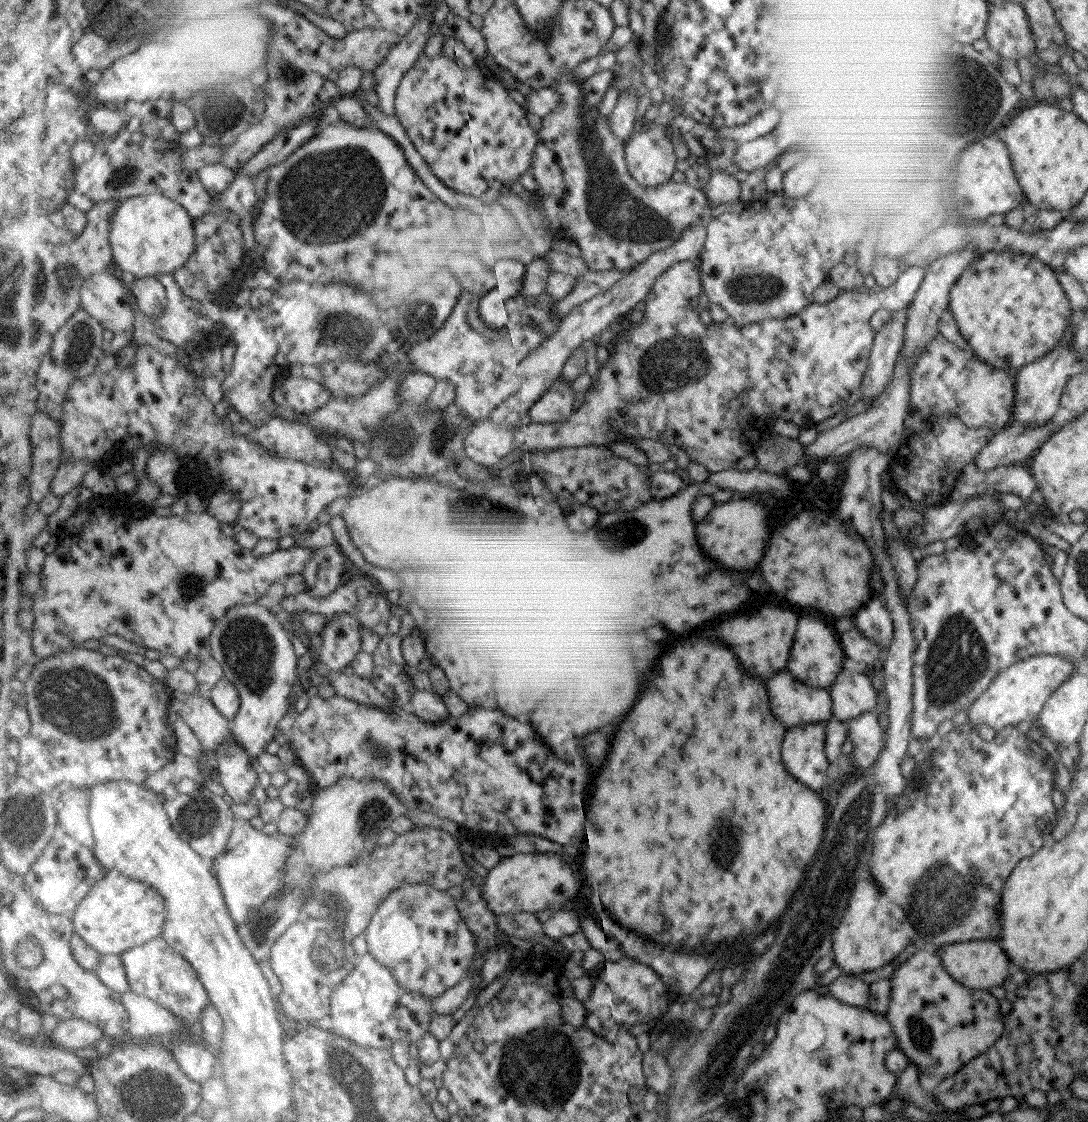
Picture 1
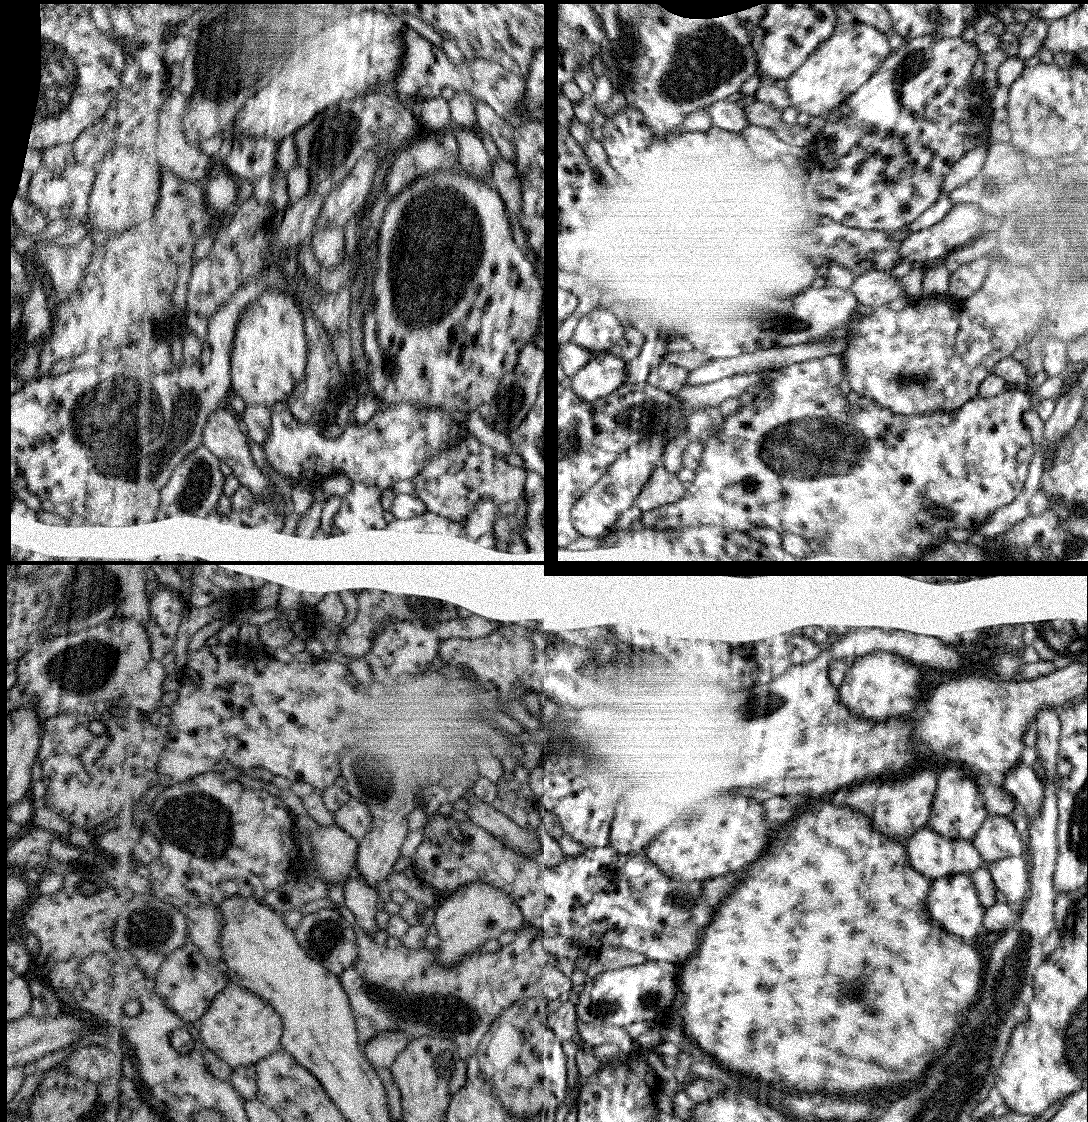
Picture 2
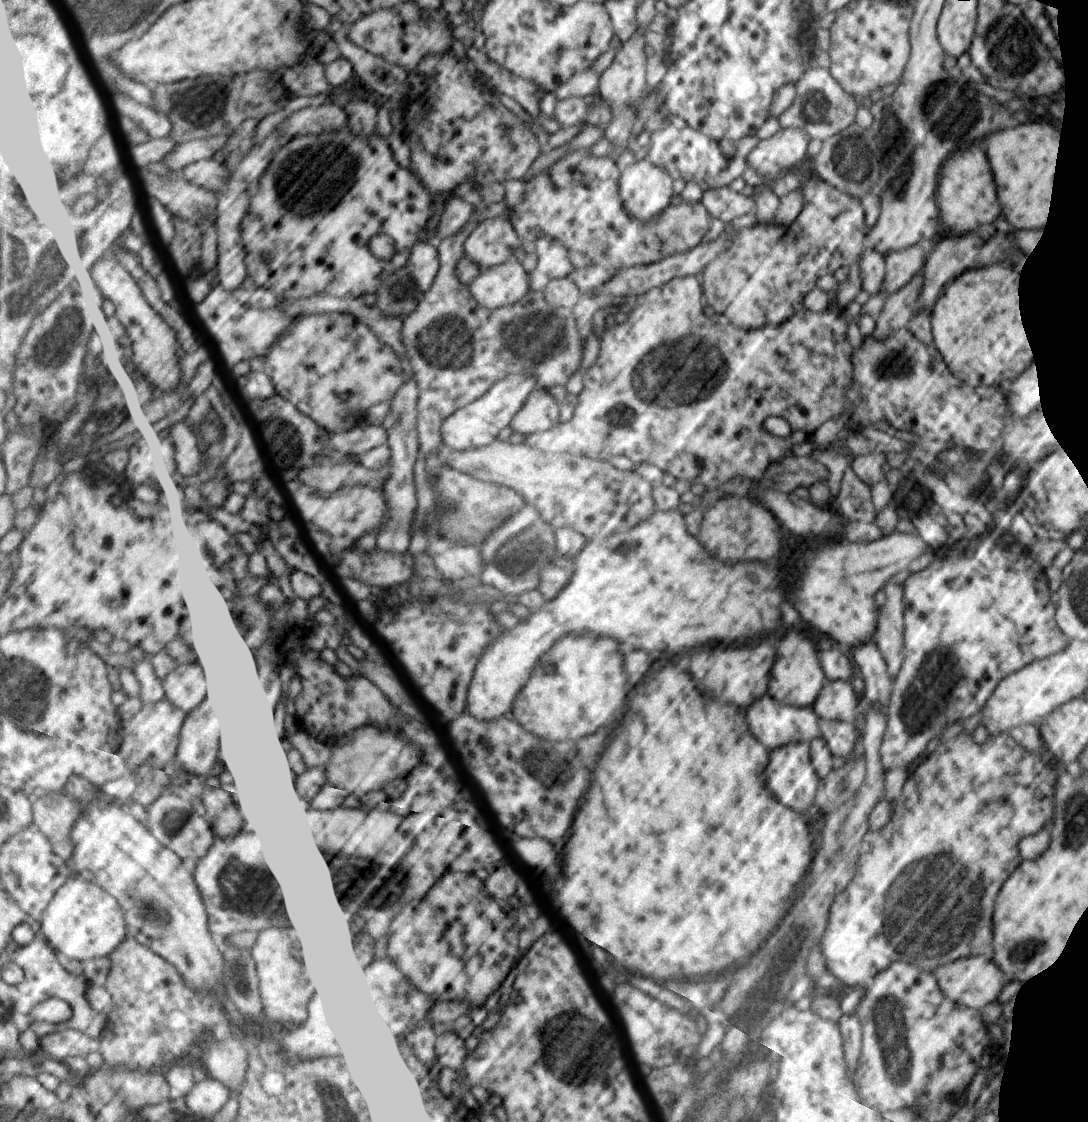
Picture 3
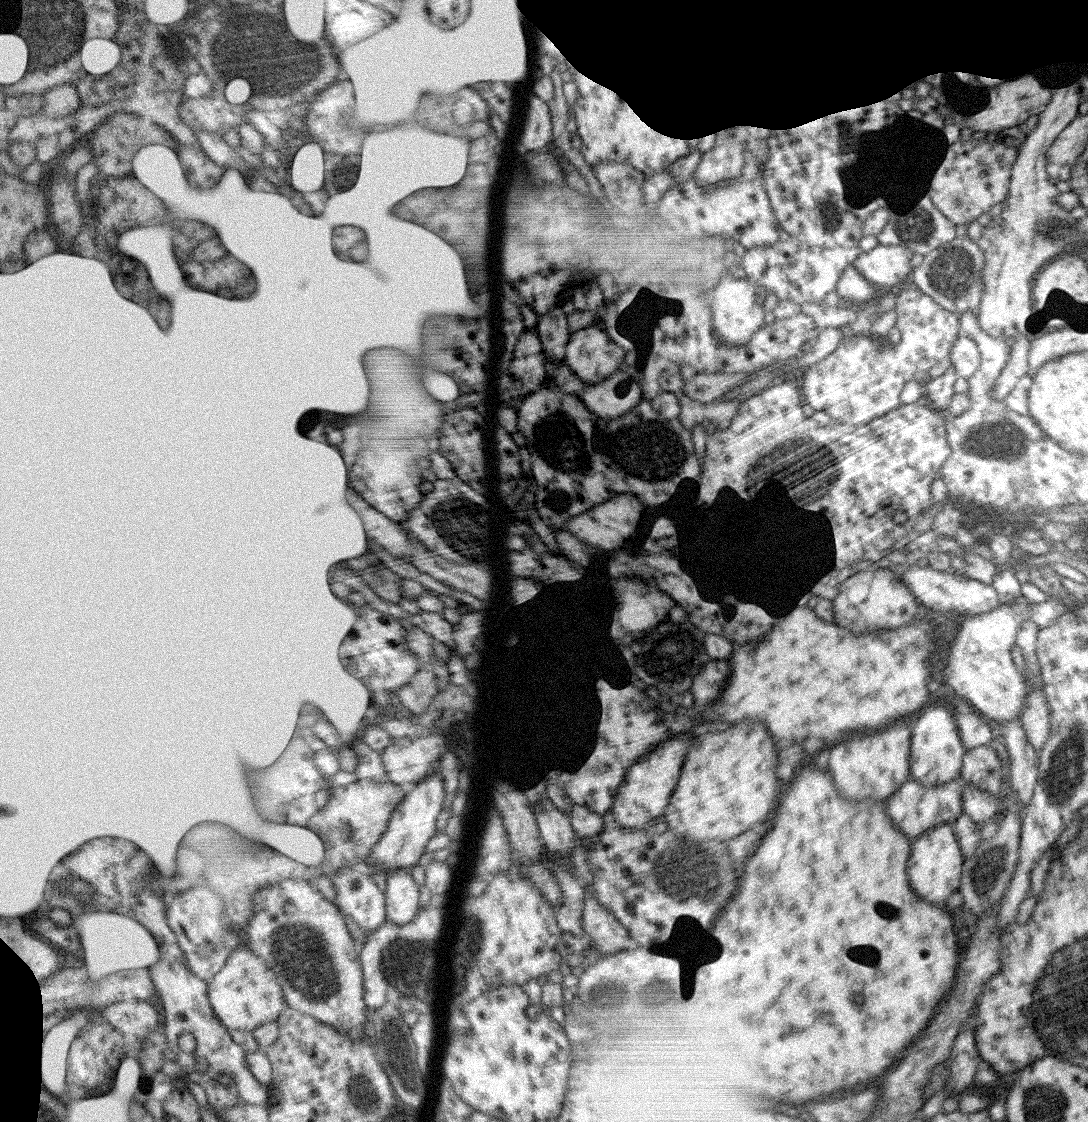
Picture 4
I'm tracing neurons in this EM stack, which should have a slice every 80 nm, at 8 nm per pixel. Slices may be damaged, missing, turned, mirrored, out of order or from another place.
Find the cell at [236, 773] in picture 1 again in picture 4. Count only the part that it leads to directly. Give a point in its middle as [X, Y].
[404, 904]

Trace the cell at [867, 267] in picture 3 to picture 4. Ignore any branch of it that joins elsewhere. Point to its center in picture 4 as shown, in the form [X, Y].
[964, 354]

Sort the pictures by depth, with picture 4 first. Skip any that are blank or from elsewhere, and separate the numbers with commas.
4, 3, 2, 1

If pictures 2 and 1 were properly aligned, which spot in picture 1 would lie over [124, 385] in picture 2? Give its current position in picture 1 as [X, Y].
[8, 252]

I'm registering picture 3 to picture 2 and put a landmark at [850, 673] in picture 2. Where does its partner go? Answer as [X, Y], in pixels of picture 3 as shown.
[702, 520]

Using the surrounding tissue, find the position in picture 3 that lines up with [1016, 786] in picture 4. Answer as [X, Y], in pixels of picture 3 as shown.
[873, 718]

